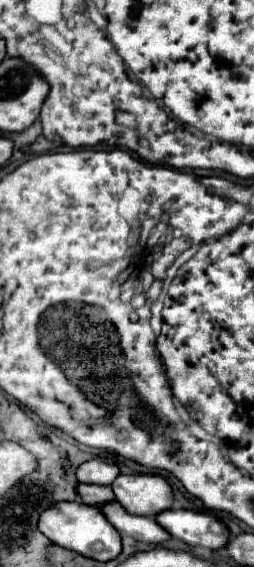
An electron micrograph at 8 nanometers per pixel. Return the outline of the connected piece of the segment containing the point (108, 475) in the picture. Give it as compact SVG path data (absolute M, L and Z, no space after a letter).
M102 457L84 461L76 469L76 477L80 483L96 483L96 485L110 485L118 477L118 473L120 469L110 459L102 459Z

